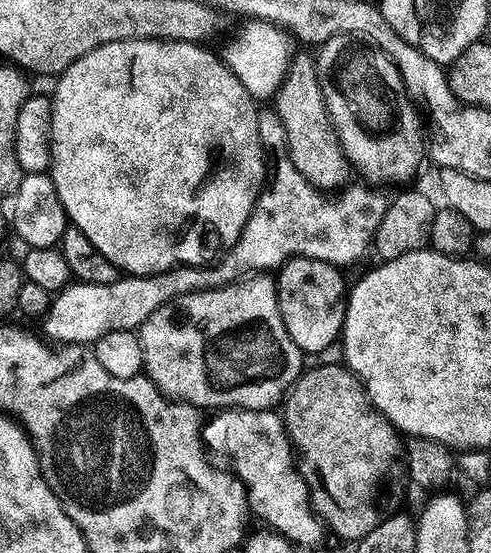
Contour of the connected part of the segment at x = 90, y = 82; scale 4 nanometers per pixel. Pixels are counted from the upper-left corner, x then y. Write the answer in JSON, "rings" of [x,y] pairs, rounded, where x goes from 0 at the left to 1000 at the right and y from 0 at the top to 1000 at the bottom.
{"rings":[[[242,74],[240,78],[216,78],[143,114],[143,121],[112,141],[110,154],[114,163],[102,168],[106,179],[106,228],[102,230],[102,259],[106,260],[106,297],[102,300],[102,318],[116,342],[118,360],[124,362],[136,398],[149,407],[157,407],[232,476],[246,495],[267,497],[271,501],[301,501],[310,494],[336,494],[342,486],[354,486],[363,479],[363,468],[375,468],[375,429],[379,421],[358,421],[358,410],[367,403],[367,392],[383,385],[383,363],[403,378],[407,363],[395,363],[399,353],[399,335],[411,324],[420,302],[428,298],[432,277],[448,277],[456,269],[460,280],[481,284],[485,273],[493,269],[521,269],[525,259],[525,195],[523,177],[493,157],[493,150],[473,134],[470,123],[456,118],[424,90],[413,80],[397,74]]]}

